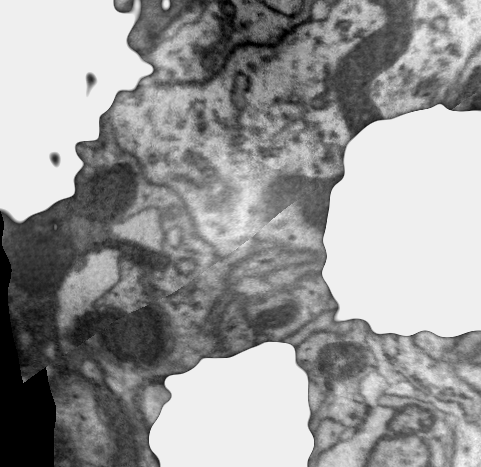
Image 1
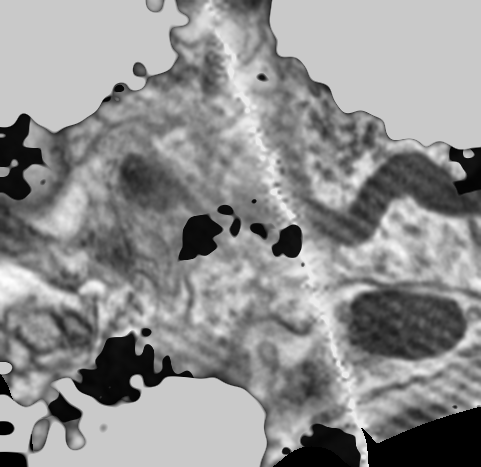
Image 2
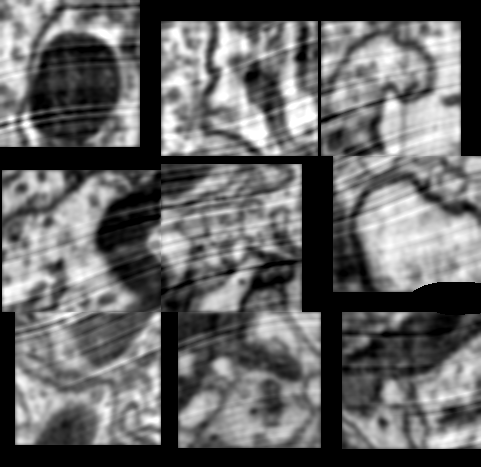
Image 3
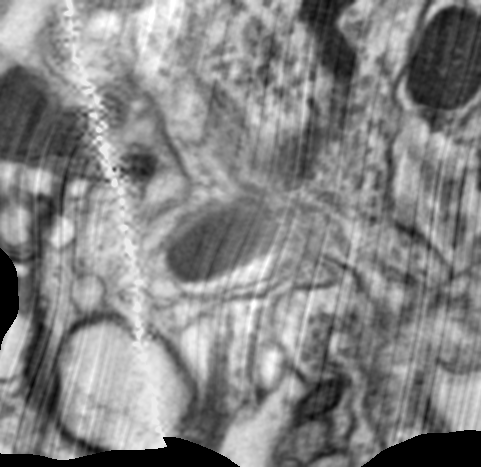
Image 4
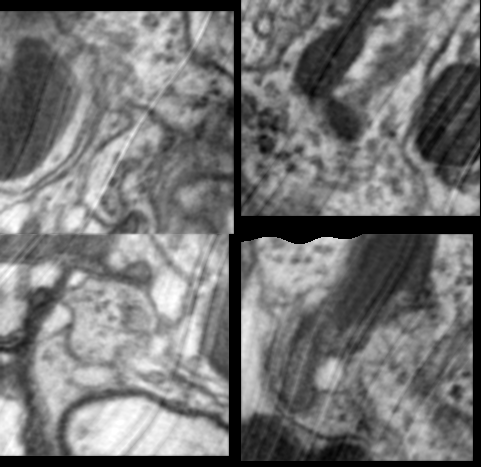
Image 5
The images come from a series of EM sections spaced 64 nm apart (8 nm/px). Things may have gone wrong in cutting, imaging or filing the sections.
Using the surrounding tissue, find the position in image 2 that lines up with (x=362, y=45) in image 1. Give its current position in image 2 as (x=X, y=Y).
(x=435, y=169)

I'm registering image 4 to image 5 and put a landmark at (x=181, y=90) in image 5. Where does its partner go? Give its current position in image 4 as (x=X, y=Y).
(x=384, y=259)

